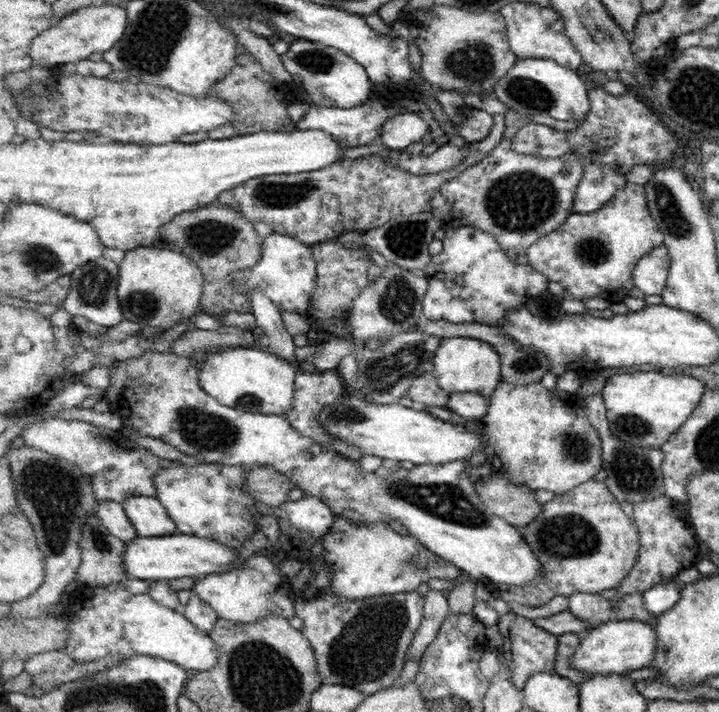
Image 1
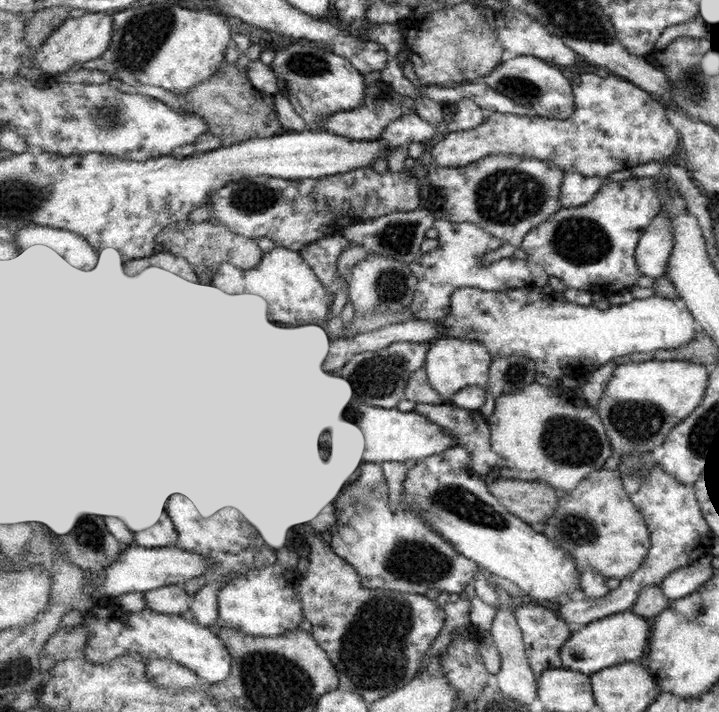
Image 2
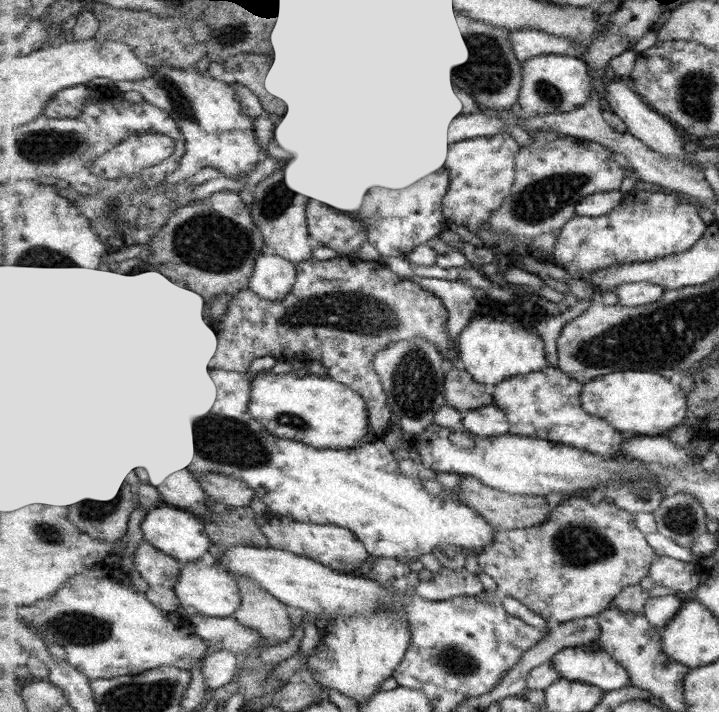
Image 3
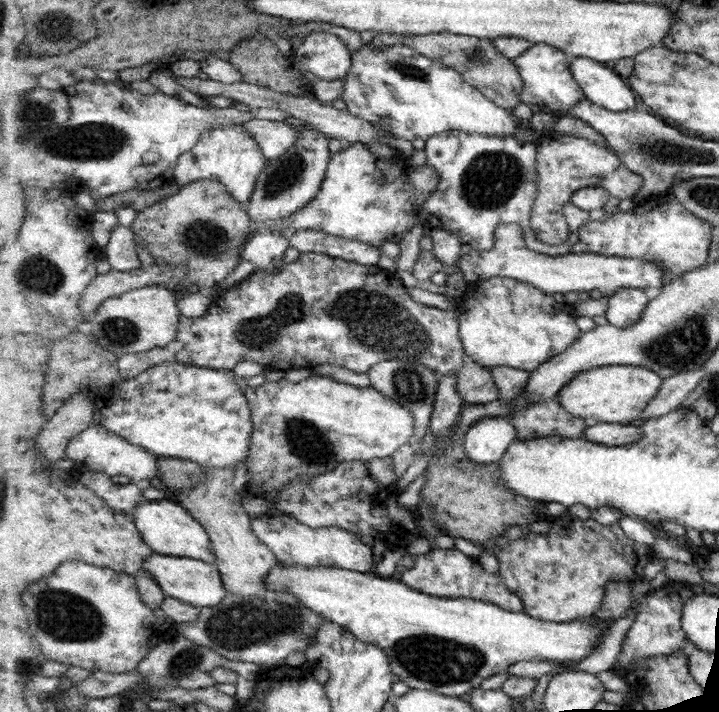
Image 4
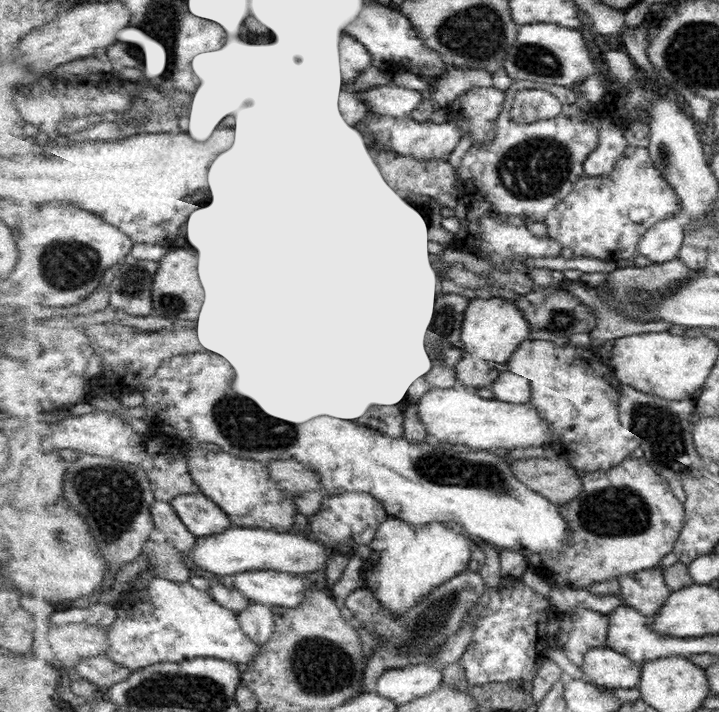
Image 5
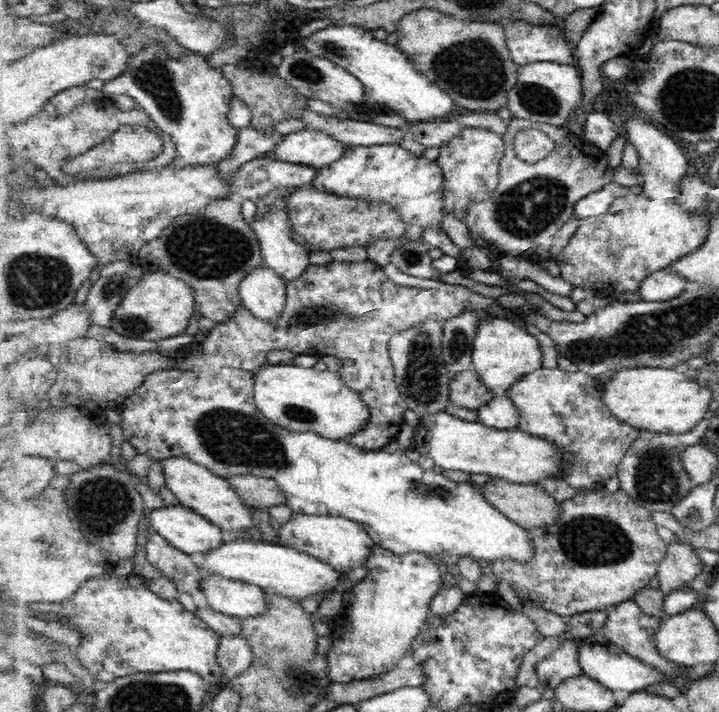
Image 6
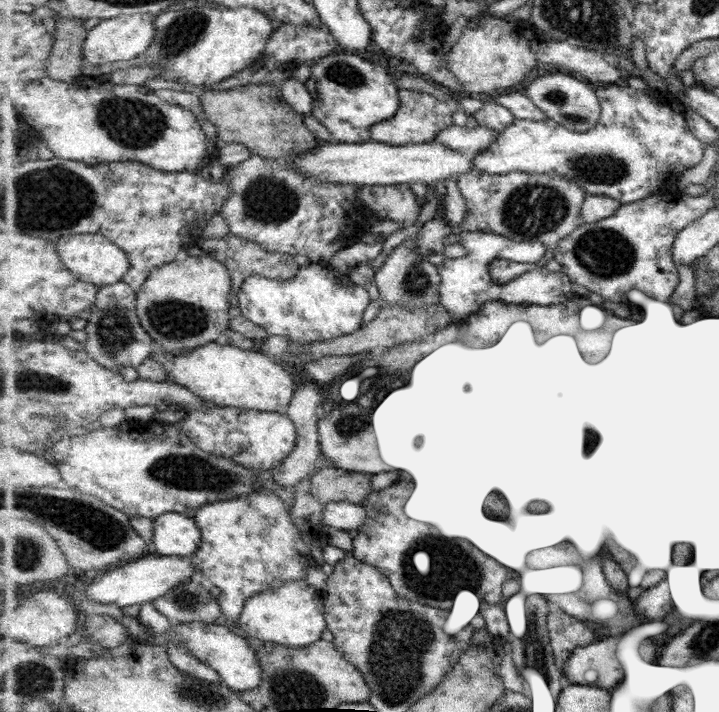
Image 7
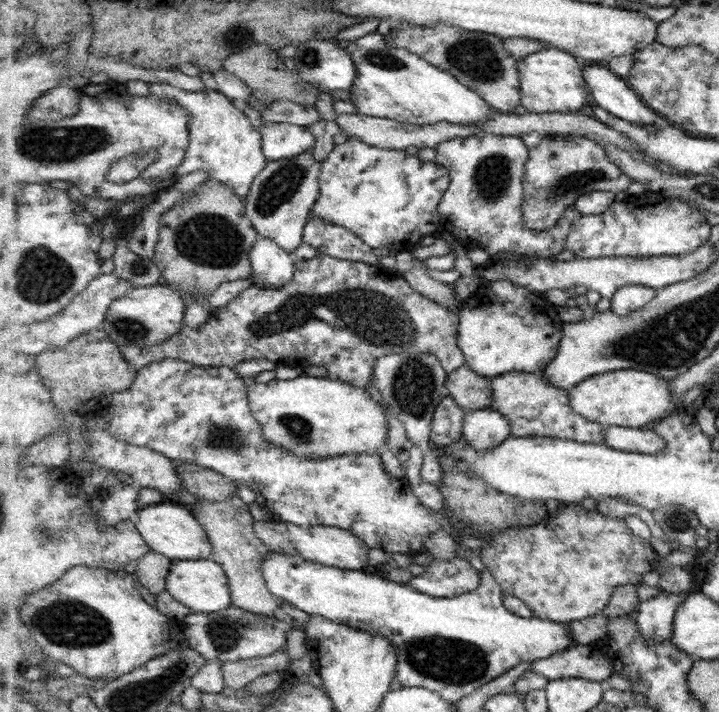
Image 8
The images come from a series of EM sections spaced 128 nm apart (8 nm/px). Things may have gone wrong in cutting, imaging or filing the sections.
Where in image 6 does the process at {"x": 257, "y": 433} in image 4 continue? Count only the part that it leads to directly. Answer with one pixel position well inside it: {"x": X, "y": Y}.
{"x": 302, "y": 400}

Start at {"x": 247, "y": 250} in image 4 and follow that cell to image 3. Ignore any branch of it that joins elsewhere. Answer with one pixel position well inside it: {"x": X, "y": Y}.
{"x": 274, "y": 278}

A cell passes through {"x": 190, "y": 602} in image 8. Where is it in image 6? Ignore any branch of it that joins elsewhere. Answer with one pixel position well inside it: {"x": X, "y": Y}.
{"x": 241, "y": 600}

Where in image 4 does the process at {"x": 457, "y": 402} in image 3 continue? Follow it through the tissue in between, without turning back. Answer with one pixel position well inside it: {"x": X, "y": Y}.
{"x": 476, "y": 383}

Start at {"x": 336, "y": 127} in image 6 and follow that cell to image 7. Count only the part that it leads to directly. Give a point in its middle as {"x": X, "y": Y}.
{"x": 472, "y": 141}

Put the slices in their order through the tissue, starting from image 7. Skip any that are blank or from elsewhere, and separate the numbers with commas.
7, 2, 1, 5, 6, 3, 8, 4

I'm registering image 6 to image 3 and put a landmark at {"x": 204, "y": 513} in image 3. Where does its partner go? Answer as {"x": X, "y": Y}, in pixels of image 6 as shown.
{"x": 214, "y": 510}

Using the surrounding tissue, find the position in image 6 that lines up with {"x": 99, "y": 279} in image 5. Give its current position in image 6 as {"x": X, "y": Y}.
{"x": 70, "y": 297}

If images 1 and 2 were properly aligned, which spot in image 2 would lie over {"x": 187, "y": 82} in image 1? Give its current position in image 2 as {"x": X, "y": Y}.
{"x": 171, "y": 90}

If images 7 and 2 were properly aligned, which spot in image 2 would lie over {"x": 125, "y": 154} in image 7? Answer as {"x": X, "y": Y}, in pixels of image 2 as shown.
{"x": 98, "y": 148}

